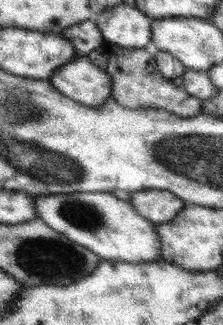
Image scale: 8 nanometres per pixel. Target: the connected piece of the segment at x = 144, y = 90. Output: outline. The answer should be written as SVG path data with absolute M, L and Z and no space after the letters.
M104 41L86 56L111 77L112 98L118 105L130 109L164 109L178 117L194 117L198 113L206 113L206 102L190 96L182 86L176 86L165 78L159 72L155 57L146 48L127 48Z

